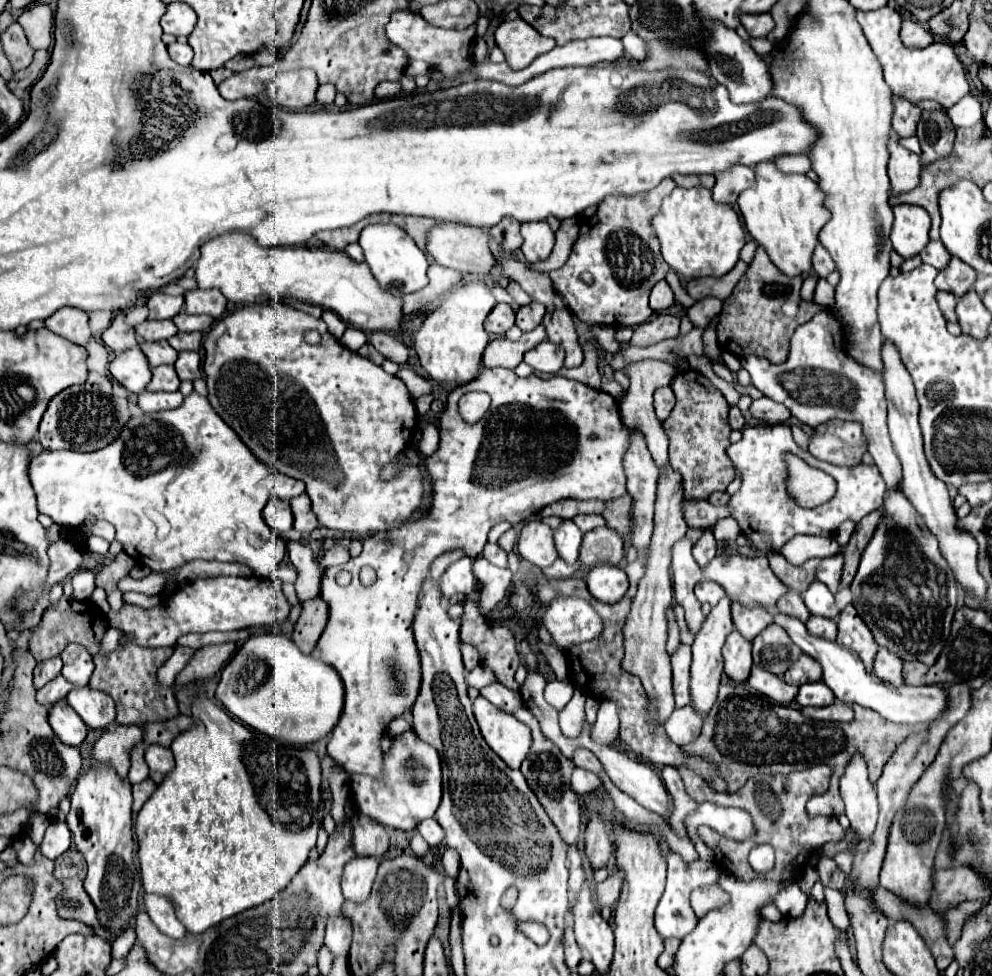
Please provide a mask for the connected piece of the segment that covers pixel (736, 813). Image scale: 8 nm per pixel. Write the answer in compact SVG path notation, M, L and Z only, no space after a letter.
M702 803L692 813L692 817L686 819L686 827L690 829L690 837L694 841L699 859L702 859L702 861L712 862L714 852L698 839L698 835L696 835L698 825L708 825L714 831L718 831L720 835L734 839L734 841L746 841L746 839L756 835L754 821L752 821L750 813L746 813L744 809L720 807L720 805L714 805L714 803Z

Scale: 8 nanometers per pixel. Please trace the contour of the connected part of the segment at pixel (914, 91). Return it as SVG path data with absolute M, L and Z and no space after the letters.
M882 7L876 11L868 11L868 13L858 11L858 23L864 27L866 39L868 39L870 47L874 49L878 61L882 63L884 79L894 95L906 97L912 103L918 103L924 99L934 99L948 109L954 103L958 103L964 95L970 93L964 67L948 43L936 41L924 49L914 49L914 51L906 49L902 45L902 41L900 41L902 17L896 9Z

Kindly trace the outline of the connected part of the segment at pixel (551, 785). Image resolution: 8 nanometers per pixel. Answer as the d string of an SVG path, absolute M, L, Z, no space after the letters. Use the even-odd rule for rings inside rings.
M526 705L518 707L514 717L530 727L532 739L534 739L532 749L526 755L526 759L522 761L520 771L526 777L528 787L534 791L534 795L540 801L540 805L548 813L548 817L554 823L556 831L560 833L562 841L570 847L570 845L576 843L578 831L580 831L580 803L578 803L578 795L572 791L572 785L570 785L570 775L572 775L576 765L568 757L558 753L558 747L552 745L552 741L546 741L546 737L542 737L542 731L538 729L538 721L534 721L534 717L530 717L530 711L526 709Z

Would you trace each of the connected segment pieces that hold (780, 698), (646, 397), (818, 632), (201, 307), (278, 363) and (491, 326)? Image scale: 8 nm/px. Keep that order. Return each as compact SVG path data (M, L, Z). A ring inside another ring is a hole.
M760 667L752 669L748 683L756 689L758 694L770 699L771 703L778 703L778 705L794 701L796 693L798 693L798 687L788 685L782 677L774 675L774 673L768 673Z
M644 359L644 361L638 361L638 363L628 363L624 367L628 379L630 379L630 389L620 405L620 413L622 413L622 421L626 427L640 427L646 435L646 443L648 443L648 449L656 461L656 465L666 465L668 463L668 443L666 443L666 433L662 429L662 423L658 421L656 413L654 413L654 407L652 407L652 395L658 387L664 387L664 385L670 385L674 375L676 375L676 369L666 363L666 361L656 361L656 359Z
M810 617L806 623L806 629L822 639L834 641L836 639L836 623L832 619L824 619L824 617Z
M194 289L184 293L186 297L186 305L184 311L190 315L198 315L198 313L206 313L214 319L220 319L222 313L226 311L226 297L218 291L218 289Z
M274 303L274 305L250 305L250 307L242 307L230 315L226 315L224 319L216 321L212 331L208 333L206 341L204 341L204 349L206 349L206 359L204 359L204 373L206 373L206 383L208 383L208 399L210 405L214 407L214 411L240 435L240 439L250 447L250 451L264 461L266 465L270 465L274 471L290 475L294 479L300 479L306 483L306 493L312 499L312 509L318 515L320 525L330 527L330 529L340 529L340 531L354 531L354 533L378 533L378 531L390 531L394 527L400 527L404 523L404 519L408 519L414 511L414 507L420 507L424 489L422 489L422 475L418 467L406 467L402 469L402 473L392 479L392 481L380 481L380 471L386 463L394 461L398 455L404 453L408 441L412 439L414 427L416 427L416 407L410 399L410 393L406 389L406 385L396 377L396 375L388 375L382 367L374 365L372 361L368 361L366 357L346 349L336 337L332 337L326 329L326 323L322 319L314 319L308 313L296 311L284 303ZM306 329L318 329L322 339L318 345L308 345L304 341L304 331Z
M506 303L496 305L490 311L490 315L486 317L486 323L484 323L486 331L488 333L494 333L494 335L504 335L512 325L514 325L514 311Z

